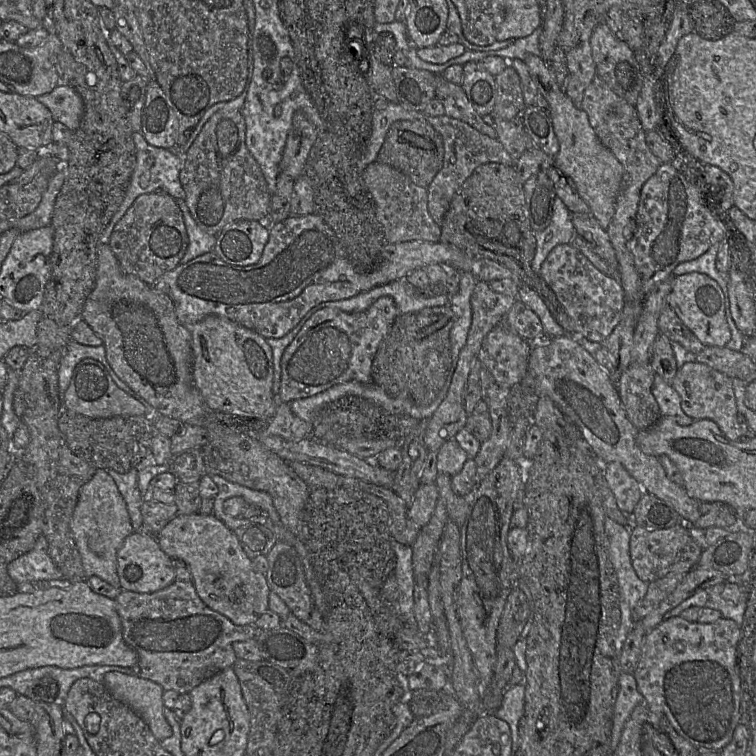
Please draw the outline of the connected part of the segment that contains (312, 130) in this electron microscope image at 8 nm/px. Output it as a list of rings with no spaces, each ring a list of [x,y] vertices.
[[[303,111],[295,112],[279,164],[280,172],[294,180],[304,174],[309,153],[317,137],[318,130],[308,120],[305,113]]]

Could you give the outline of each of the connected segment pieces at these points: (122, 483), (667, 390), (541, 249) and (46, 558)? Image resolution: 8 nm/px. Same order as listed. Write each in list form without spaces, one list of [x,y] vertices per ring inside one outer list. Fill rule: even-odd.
[[[105,469],[105,471],[114,480],[126,503],[133,531],[141,531],[144,525],[141,514],[141,505],[144,499],[138,488],[139,471],[137,469],[132,469],[124,474],[117,473],[112,469]]]
[[[656,373],[651,392],[657,401],[661,416],[673,419],[680,426],[689,426],[694,422],[682,410],[681,399],[677,391]]]
[[[558,196],[554,200],[551,223],[542,231],[536,231],[536,252],[532,269],[540,275],[542,263],[559,244],[568,244],[577,235],[572,222],[572,213]]]
[[[41,535],[34,547],[7,566],[11,579],[19,584],[47,584],[62,579],[62,573],[48,553],[48,541]]]

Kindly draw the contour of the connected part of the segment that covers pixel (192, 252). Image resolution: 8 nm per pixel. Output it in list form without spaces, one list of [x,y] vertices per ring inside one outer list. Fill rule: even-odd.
[[[176,199],[176,203],[182,212],[188,235],[188,247],[180,262],[186,264],[202,254],[214,251],[216,236],[205,232],[197,225],[183,199]]]

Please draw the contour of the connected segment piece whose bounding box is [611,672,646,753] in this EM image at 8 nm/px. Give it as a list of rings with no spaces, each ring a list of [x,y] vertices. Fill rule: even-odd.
[[[622,672],[618,680],[618,690],[613,707],[612,753],[620,741],[623,728],[631,713],[642,704],[646,704],[646,701],[638,690],[634,674]]]

